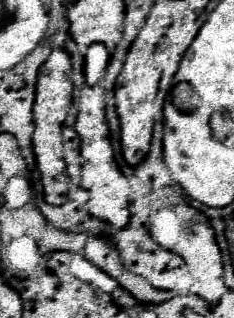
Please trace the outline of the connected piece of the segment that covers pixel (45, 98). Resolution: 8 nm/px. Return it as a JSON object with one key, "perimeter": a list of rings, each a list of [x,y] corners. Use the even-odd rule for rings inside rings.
{"perimeter":[[[54,49],[48,61],[40,69],[40,77],[36,81],[36,99],[32,105],[32,117],[34,117],[32,149],[36,155],[36,171],[40,173],[44,201],[50,205],[62,205],[66,201],[66,191],[70,187],[70,177],[64,175],[64,159],[62,159],[62,143],[60,143],[62,123],[66,119],[72,101],[72,81],[68,73],[70,73],[68,55],[62,49]]]}

